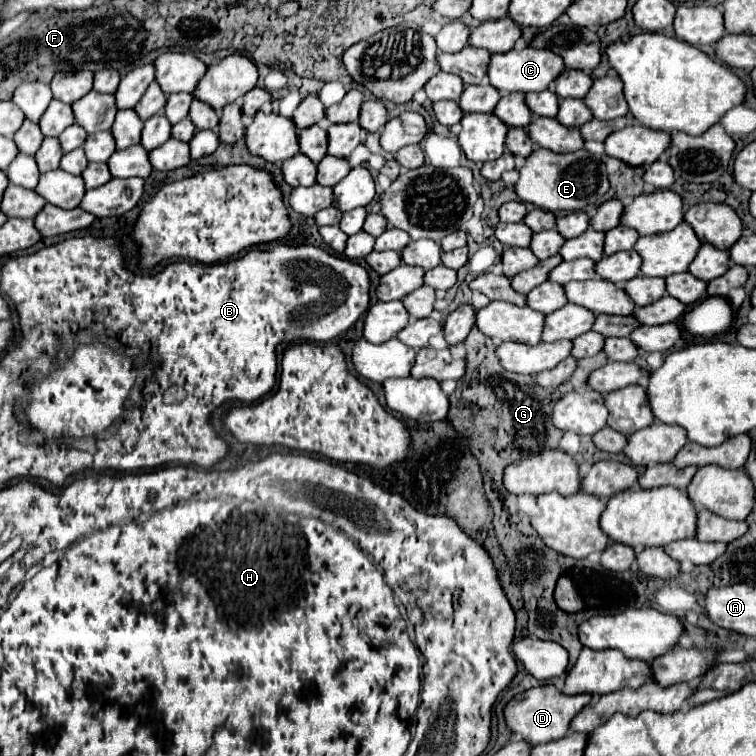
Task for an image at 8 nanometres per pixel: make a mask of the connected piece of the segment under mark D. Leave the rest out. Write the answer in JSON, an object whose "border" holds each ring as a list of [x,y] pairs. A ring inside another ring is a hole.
{"border":[[[540,685],[510,699],[510,703],[506,703],[504,707],[504,717],[512,733],[522,735],[524,741],[528,741],[530,745],[540,745],[564,737],[574,715],[590,701],[592,695],[562,695],[554,685]]]}

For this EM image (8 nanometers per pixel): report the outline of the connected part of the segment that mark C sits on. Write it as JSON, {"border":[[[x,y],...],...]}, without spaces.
{"border":[[[524,47],[524,49],[512,49],[508,53],[496,53],[490,57],[488,63],[488,79],[490,85],[502,93],[514,93],[514,91],[544,91],[548,89],[548,85],[560,75],[564,63],[558,55],[554,55],[552,51],[546,49],[532,49],[532,47]]]}

